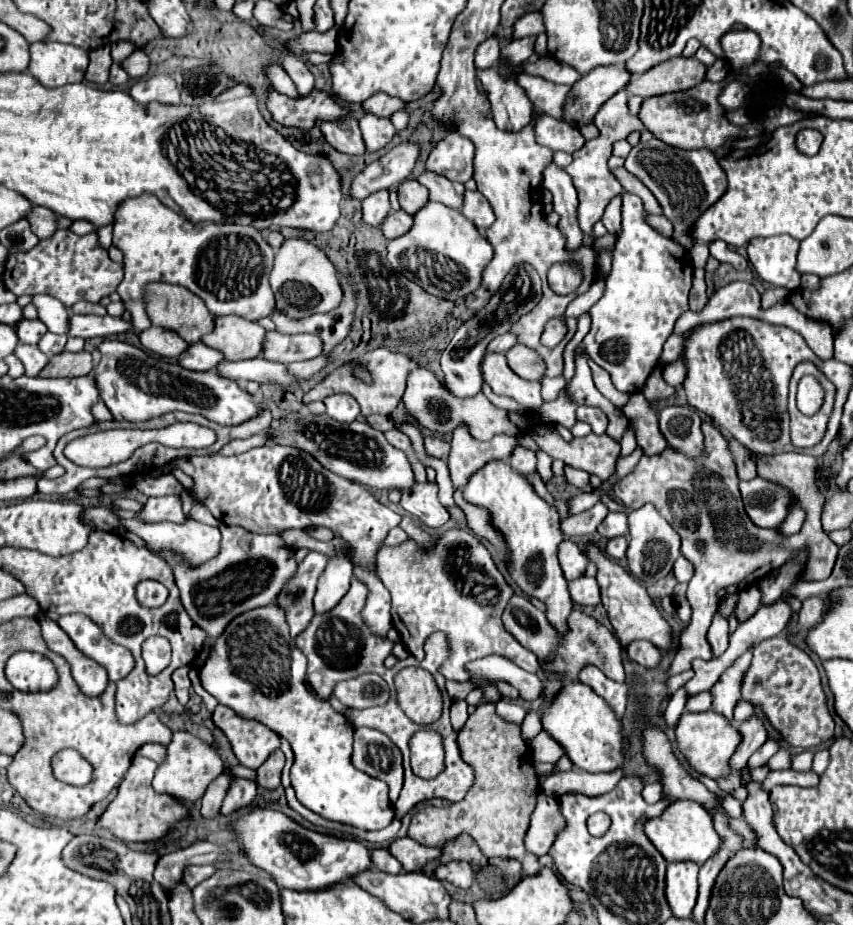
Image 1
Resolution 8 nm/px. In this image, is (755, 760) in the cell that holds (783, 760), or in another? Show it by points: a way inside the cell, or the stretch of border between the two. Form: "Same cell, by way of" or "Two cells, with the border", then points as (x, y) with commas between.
Two cells, with the border (767, 765), (768, 761), (771, 758), (773, 758), (773, 756), (777, 754), (777, 752), (781, 748)

